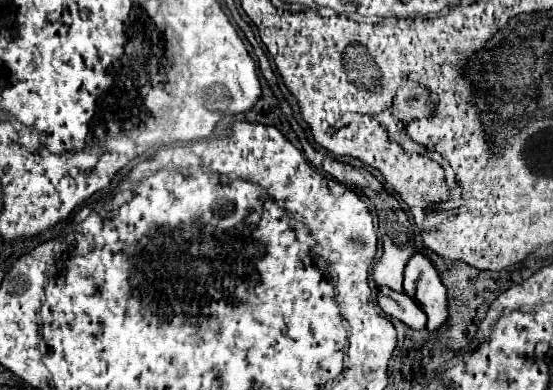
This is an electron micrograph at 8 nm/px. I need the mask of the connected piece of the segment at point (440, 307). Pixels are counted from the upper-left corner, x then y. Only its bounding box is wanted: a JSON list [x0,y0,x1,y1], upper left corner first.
[403,250,447,328]

